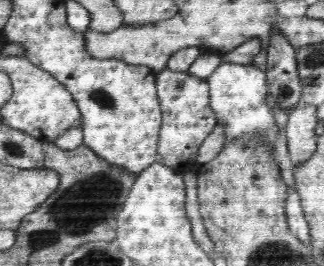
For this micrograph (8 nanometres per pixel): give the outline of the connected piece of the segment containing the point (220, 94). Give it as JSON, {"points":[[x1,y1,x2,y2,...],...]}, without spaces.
{"points":[[222,62,206,78,211,94,211,107,216,113,217,122,224,124,226,143,232,139,238,139,248,131,254,131,257,127,269,129,269,137,278,137,280,127,276,125,274,111,267,103,267,79,265,72,248,64,242,65,234,62]]}

